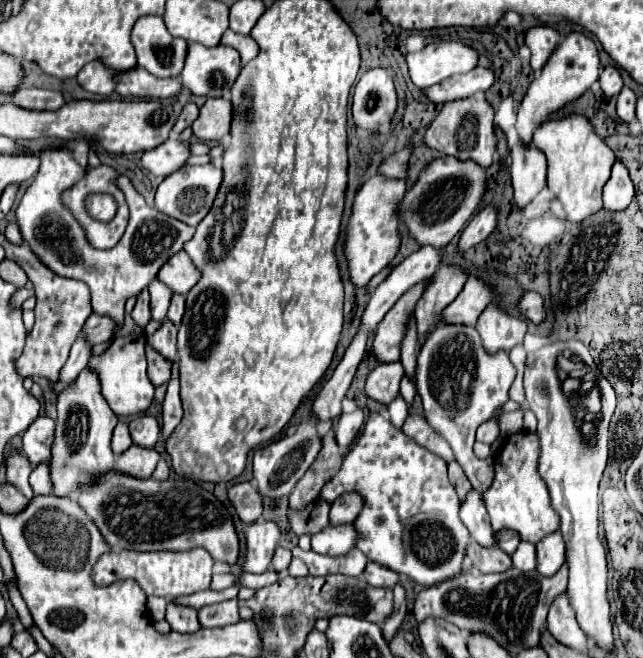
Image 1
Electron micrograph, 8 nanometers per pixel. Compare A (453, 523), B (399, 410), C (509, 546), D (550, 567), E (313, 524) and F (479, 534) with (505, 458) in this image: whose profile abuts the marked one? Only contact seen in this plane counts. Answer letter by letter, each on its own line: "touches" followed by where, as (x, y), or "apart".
A: apart
B: apart
C: touches (513, 530)
D: touches (547, 535)
E: apart
F: touches (487, 513)

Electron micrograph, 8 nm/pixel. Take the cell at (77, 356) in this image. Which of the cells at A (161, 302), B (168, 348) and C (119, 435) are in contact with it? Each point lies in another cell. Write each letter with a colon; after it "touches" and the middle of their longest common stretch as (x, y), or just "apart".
A: apart
B: apart
C: apart

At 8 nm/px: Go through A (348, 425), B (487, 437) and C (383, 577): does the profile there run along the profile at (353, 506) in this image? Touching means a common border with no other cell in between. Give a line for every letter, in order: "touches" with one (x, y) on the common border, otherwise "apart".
A: apart
B: apart
C: apart

